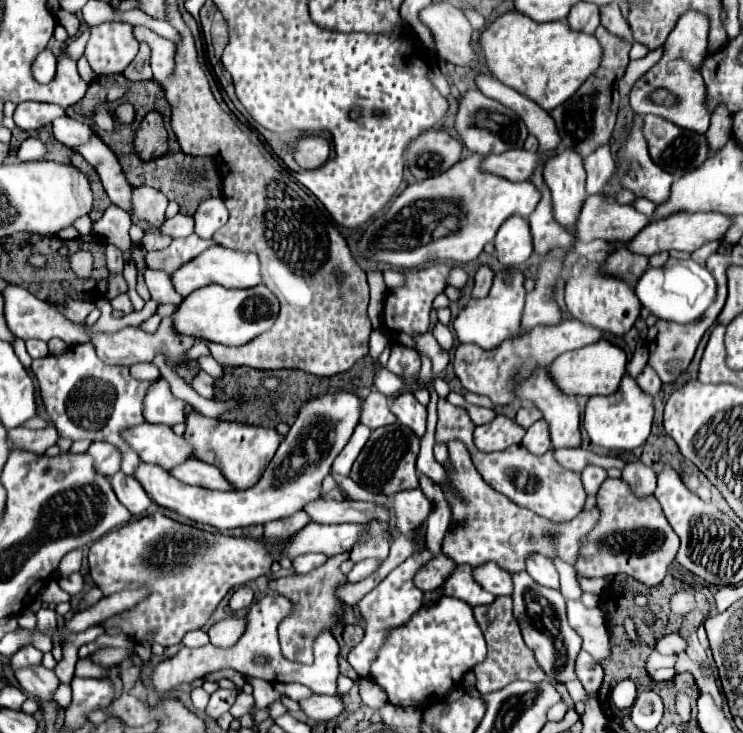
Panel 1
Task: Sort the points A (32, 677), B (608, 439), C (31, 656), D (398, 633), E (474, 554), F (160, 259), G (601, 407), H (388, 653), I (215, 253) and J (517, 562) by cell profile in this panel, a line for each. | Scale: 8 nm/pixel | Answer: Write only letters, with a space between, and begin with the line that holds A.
A
B G
C
D H
E J
F
I

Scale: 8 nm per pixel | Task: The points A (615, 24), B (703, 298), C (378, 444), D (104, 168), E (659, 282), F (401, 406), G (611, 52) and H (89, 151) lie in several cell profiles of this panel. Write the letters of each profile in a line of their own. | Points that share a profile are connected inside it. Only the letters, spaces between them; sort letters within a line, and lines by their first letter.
A
B E
C
D H
F
G

